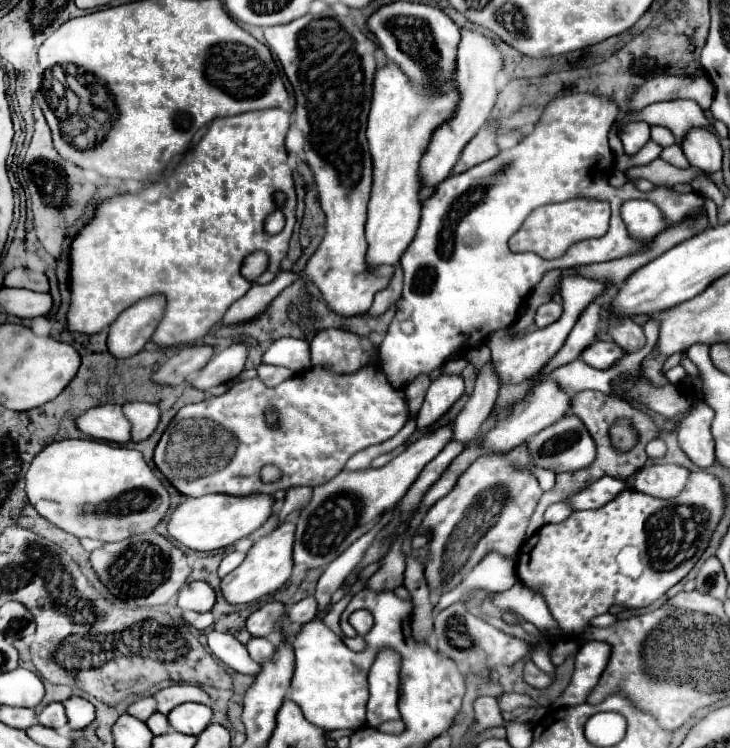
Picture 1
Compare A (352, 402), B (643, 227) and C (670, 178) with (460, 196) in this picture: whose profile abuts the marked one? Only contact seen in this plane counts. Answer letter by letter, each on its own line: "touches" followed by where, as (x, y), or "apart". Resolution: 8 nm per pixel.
A: touches (385, 372)
B: touches (625, 224)
C: touches (664, 184)

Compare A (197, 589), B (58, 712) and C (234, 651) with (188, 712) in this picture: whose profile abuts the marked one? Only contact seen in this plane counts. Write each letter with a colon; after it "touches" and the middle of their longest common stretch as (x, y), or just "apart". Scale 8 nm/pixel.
A: apart
B: apart
C: apart

